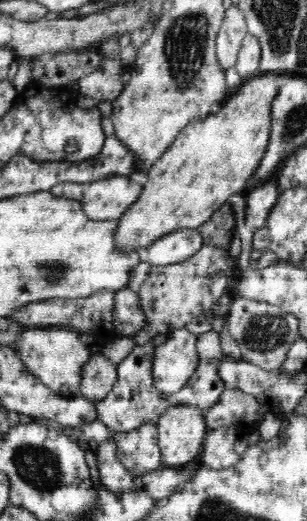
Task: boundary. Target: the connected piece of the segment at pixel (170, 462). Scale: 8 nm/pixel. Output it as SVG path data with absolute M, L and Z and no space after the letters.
M170 407L156 425L163 466L189 465L197 461L208 432L206 415L201 408Z

